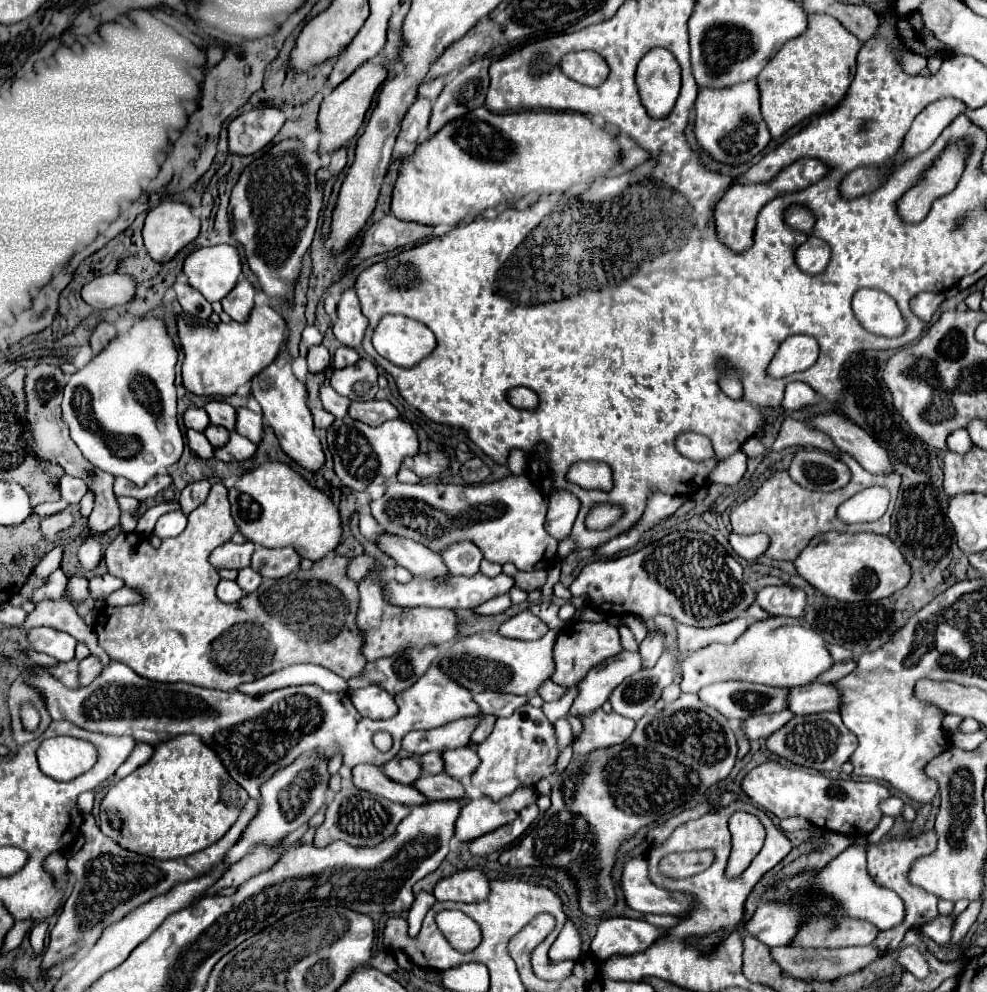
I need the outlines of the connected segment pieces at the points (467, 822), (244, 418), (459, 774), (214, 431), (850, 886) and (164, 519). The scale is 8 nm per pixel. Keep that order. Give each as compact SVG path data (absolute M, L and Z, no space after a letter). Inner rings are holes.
M519 787L499 803L493 803L489 797L481 797L479 801L471 799L461 807L459 819L455 823L455 839L461 845L467 845L485 833L515 821L519 811L533 805L535 801L537 791L533 787Z
M239 407L237 409L237 433L247 437L249 441L253 443L261 443L263 439L263 417L245 409L245 407Z
M471 747L447 749L447 751L443 751L443 759L445 759L445 773L459 781L469 779L473 775L475 767L479 765L479 755Z
M209 425L203 433L215 449L223 447L223 443L227 443L227 439L229 439L229 431L225 427L217 427L217 425Z
M865 837L855 839L855 843L851 847L847 847L843 853L839 853L827 867L823 867L819 871L819 875L811 883L811 889L815 889L819 895L829 895L839 905L843 905L841 907L843 915L851 915L853 919L869 921L869 923L877 925L879 929L889 929L889 927L895 927L903 922L905 907L903 901L899 899L899 895L895 895L895 891L877 885L869 877L867 867L865 867L865 855L867 855L865 845L867 845Z
M179 509L179 511L169 511L163 513L153 529L153 535L159 539L169 539L179 535L183 529L187 527L187 515Z

